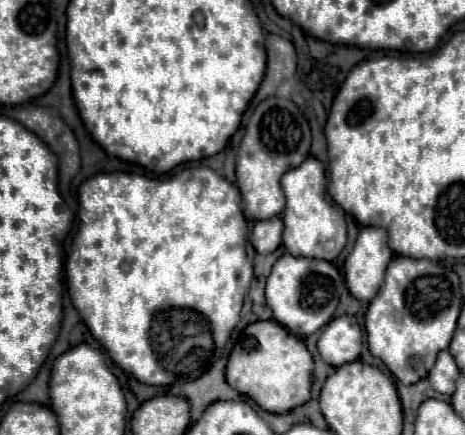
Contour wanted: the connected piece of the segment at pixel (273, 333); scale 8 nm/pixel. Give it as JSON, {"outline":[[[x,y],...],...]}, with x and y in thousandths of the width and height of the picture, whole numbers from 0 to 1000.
{"outline":[[[544,740],[523,759],[488,832],[488,883],[544,915],[566,943],[609,952],[656,929],[669,906],[673,823],[652,782],[617,768],[596,740]]]}

